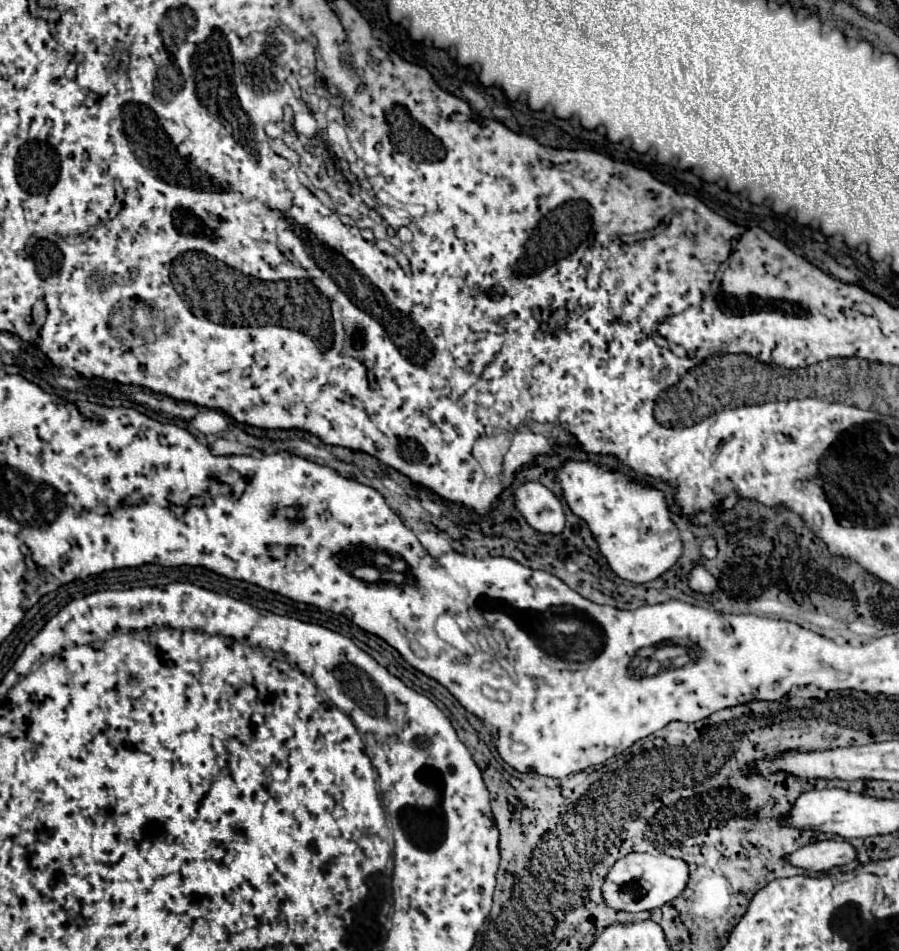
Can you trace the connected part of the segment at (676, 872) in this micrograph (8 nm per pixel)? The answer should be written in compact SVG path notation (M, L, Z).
M632 852L620 858L606 874L602 884L602 898L614 910L624 912L640 912L658 908L670 900L674 900L688 882L688 866L686 862L670 856L652 856Z

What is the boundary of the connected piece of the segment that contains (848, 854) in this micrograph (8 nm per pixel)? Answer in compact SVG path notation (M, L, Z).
M824 840L814 842L808 846L802 846L800 850L786 854L786 862L792 866L804 868L808 872L826 872L834 866L844 866L856 858L854 846L848 842L836 842L836 840Z

